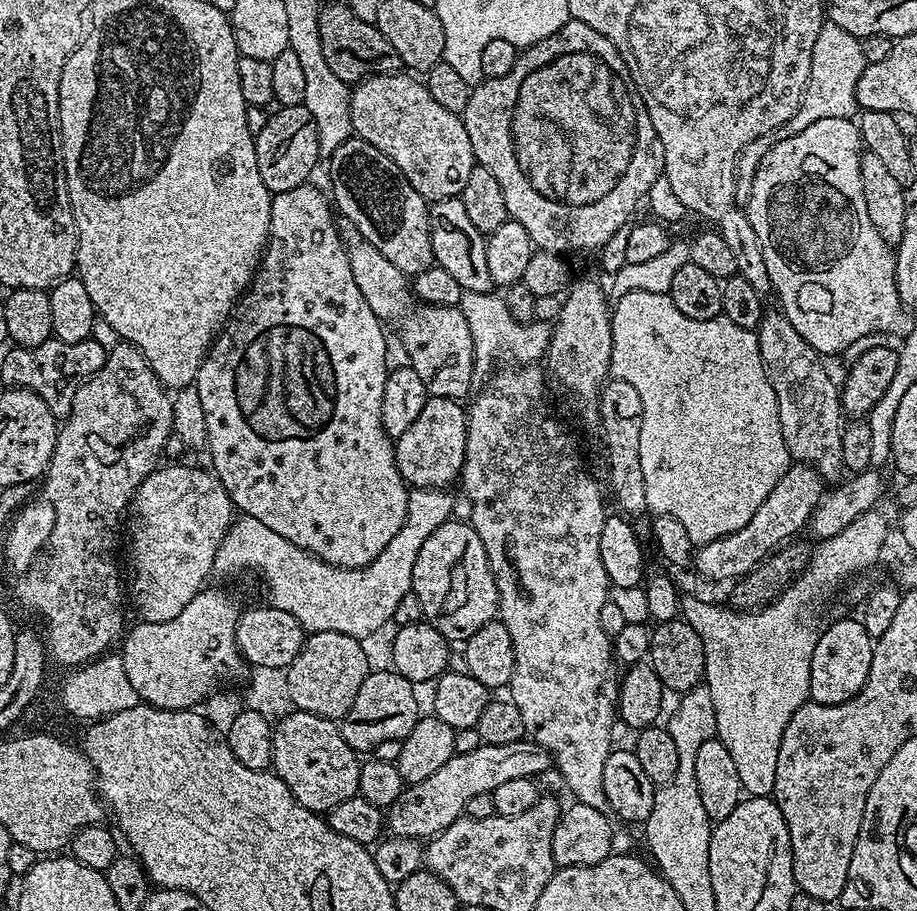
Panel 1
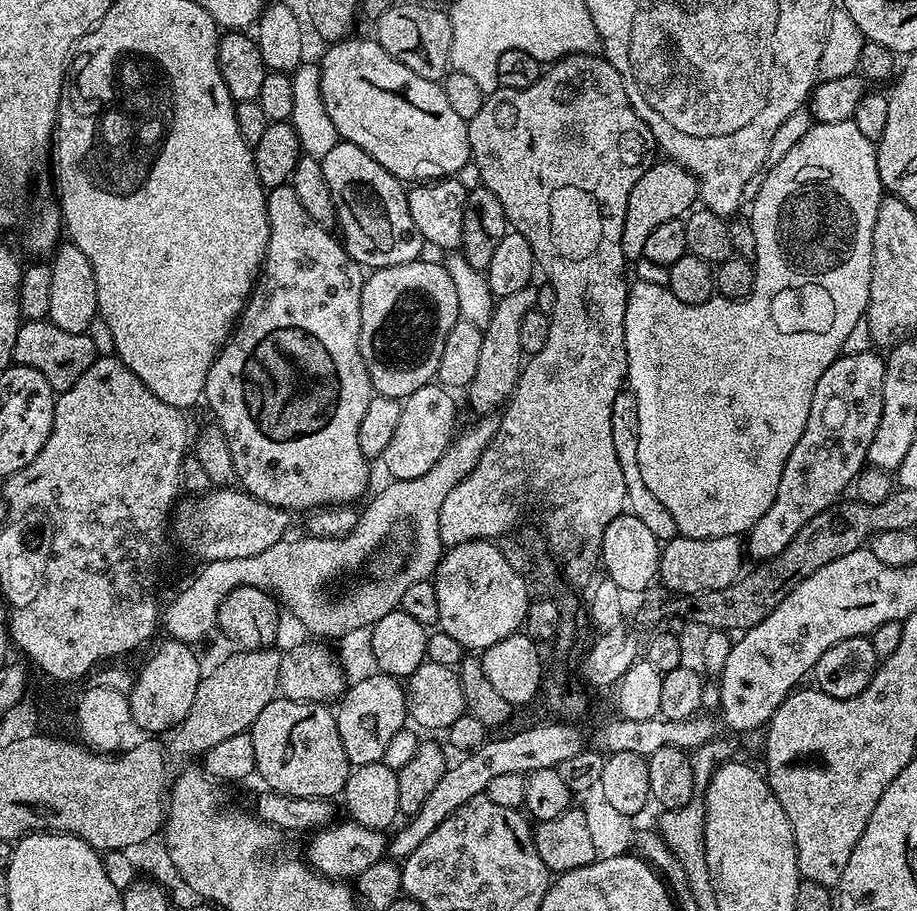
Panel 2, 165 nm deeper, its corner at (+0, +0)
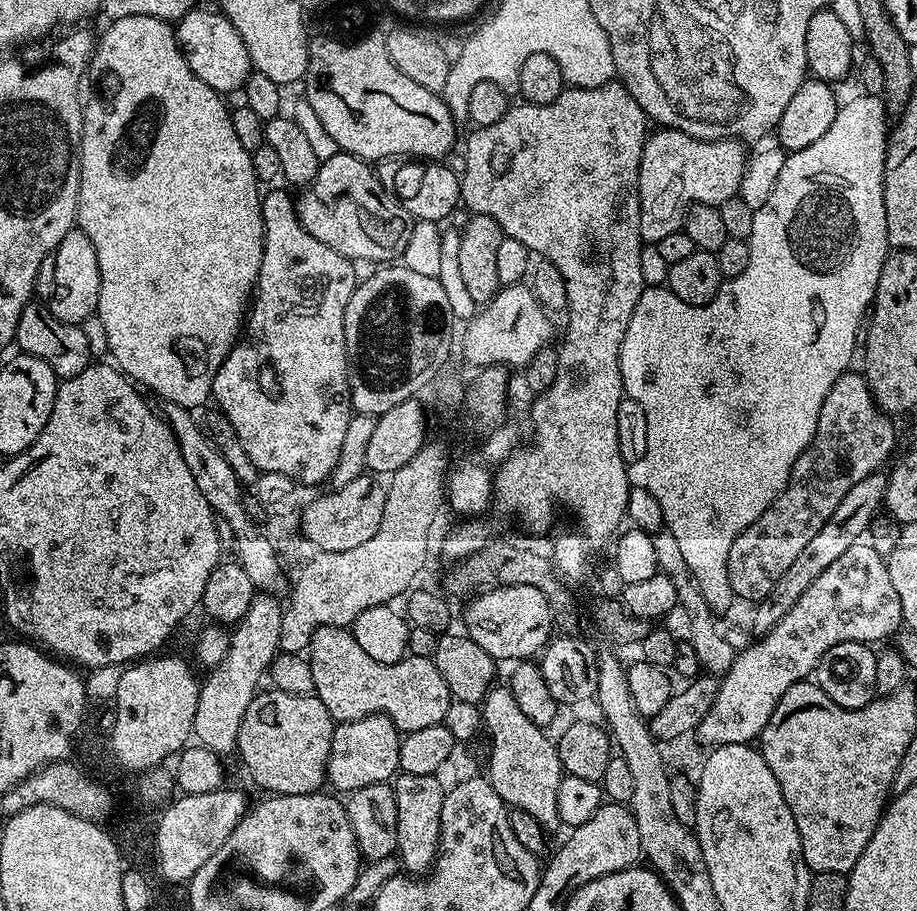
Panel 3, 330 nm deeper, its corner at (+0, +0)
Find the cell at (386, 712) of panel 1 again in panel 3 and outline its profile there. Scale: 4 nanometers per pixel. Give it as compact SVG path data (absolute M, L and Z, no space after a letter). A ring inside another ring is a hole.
M383 712L337 723L332 730L327 783L343 794L362 790L362 786L389 783L400 772L401 739L402 734Z

